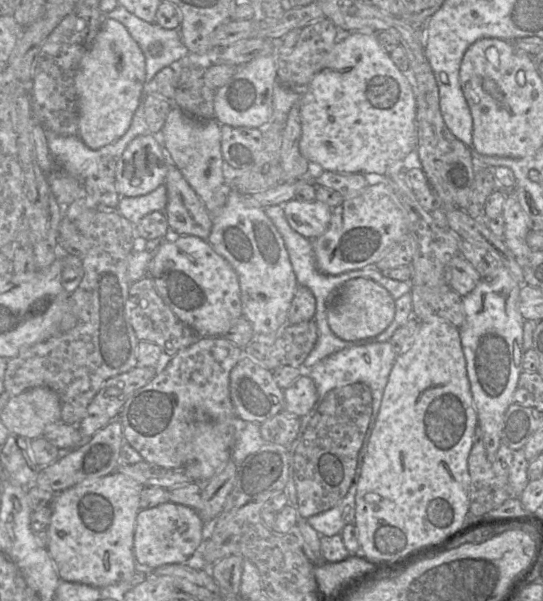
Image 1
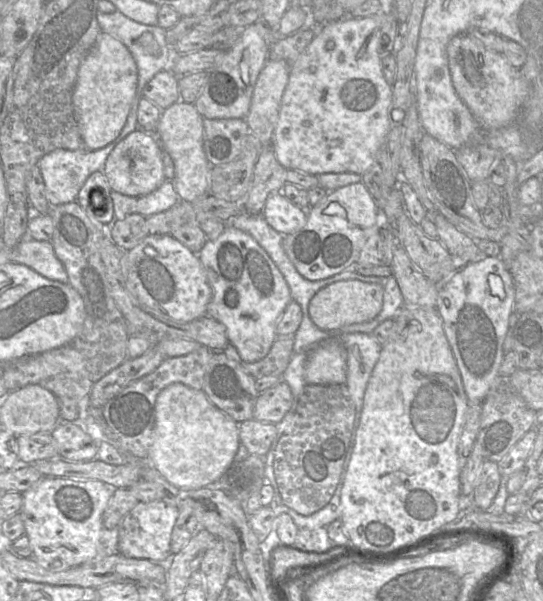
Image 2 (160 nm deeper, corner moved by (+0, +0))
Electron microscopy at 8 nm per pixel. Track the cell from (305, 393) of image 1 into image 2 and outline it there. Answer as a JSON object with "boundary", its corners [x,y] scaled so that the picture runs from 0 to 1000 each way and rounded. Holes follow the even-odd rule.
{"boundary":[[[516,636],[477,656],[468,677],[466,699],[503,707],[517,702],[536,681],[540,666],[530,639]]]}

